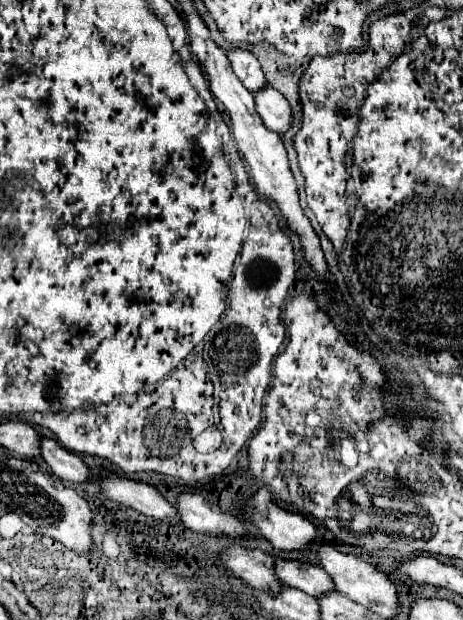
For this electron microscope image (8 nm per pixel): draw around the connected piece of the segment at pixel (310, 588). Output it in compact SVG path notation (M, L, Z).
M277 557L273 563L273 569L275 569L275 575L279 581L293 585L309 595L319 597L319 595L335 589L331 577L319 565Z

